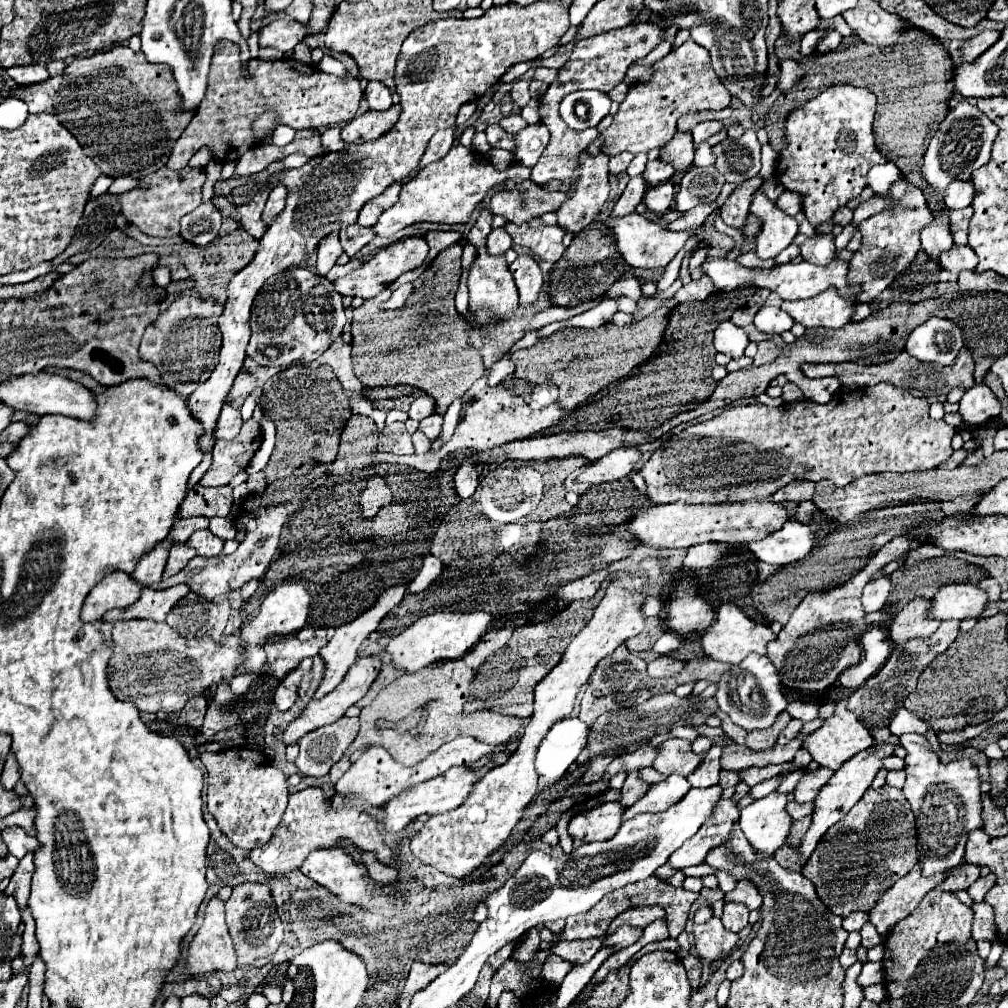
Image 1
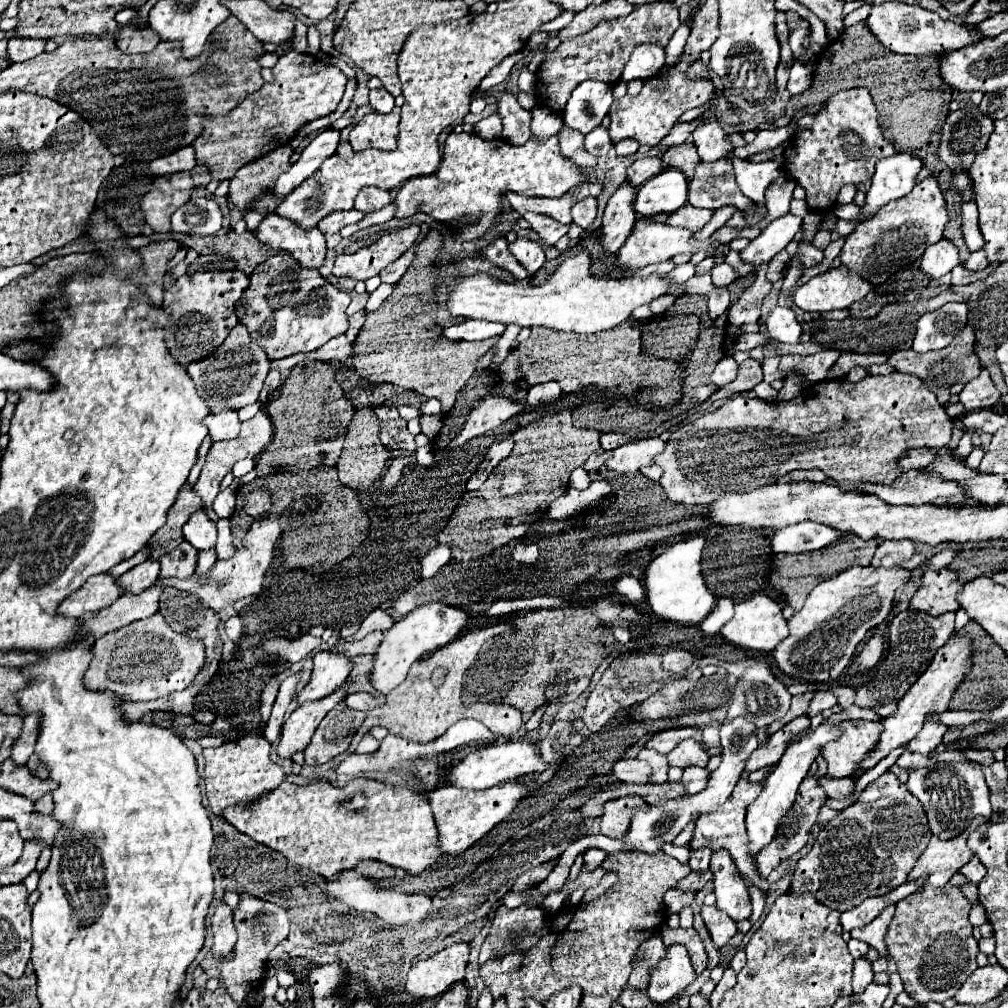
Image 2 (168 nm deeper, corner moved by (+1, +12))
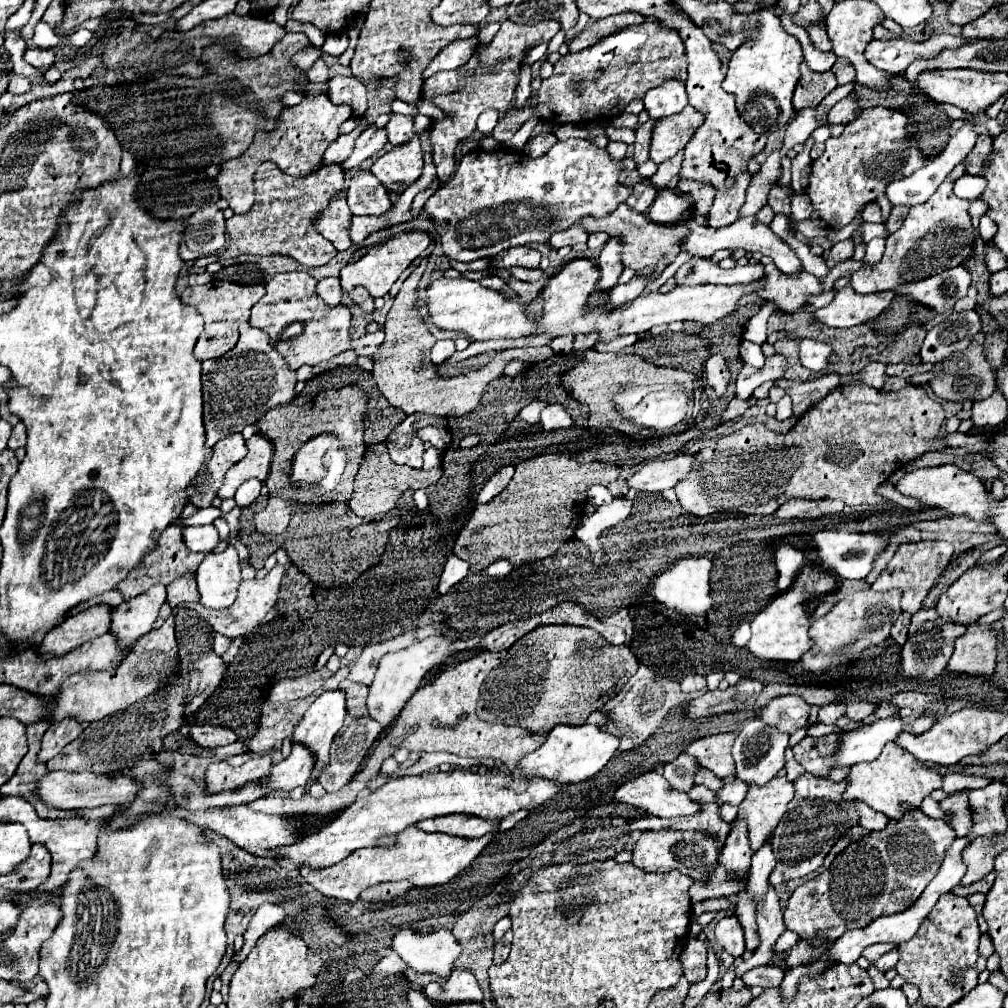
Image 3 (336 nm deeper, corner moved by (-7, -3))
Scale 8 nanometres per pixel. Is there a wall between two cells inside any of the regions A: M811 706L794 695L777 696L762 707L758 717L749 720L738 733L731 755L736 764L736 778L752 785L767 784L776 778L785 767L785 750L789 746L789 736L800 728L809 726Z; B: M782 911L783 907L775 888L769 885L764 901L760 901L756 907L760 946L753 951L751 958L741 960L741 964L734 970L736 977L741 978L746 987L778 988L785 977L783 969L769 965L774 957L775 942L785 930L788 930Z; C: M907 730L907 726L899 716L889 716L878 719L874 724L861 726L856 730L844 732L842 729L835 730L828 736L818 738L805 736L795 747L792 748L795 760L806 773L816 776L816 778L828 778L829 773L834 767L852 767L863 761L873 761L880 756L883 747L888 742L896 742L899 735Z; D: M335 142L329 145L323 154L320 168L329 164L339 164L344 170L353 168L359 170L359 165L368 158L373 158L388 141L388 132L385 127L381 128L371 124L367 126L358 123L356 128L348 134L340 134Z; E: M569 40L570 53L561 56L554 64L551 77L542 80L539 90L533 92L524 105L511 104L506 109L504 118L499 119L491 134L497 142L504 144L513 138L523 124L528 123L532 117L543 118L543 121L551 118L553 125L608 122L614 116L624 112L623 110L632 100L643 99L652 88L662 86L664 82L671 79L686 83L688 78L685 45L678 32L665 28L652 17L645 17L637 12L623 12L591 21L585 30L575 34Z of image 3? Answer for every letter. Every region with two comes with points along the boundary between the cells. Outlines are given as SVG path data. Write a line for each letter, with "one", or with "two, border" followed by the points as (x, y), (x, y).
A: two, border (757, 717), (774, 726), (790, 734)
B: two, border (768, 965), (752, 967), (740, 977)
C: two, border (844, 732), (841, 735), (837, 752), (832, 757), (835, 766)
D: two, border (367, 126), (355, 139), (351, 153), (339, 164)
E: two, border (646, 17), (641, 23), (623, 27), (580, 51), (570, 53)

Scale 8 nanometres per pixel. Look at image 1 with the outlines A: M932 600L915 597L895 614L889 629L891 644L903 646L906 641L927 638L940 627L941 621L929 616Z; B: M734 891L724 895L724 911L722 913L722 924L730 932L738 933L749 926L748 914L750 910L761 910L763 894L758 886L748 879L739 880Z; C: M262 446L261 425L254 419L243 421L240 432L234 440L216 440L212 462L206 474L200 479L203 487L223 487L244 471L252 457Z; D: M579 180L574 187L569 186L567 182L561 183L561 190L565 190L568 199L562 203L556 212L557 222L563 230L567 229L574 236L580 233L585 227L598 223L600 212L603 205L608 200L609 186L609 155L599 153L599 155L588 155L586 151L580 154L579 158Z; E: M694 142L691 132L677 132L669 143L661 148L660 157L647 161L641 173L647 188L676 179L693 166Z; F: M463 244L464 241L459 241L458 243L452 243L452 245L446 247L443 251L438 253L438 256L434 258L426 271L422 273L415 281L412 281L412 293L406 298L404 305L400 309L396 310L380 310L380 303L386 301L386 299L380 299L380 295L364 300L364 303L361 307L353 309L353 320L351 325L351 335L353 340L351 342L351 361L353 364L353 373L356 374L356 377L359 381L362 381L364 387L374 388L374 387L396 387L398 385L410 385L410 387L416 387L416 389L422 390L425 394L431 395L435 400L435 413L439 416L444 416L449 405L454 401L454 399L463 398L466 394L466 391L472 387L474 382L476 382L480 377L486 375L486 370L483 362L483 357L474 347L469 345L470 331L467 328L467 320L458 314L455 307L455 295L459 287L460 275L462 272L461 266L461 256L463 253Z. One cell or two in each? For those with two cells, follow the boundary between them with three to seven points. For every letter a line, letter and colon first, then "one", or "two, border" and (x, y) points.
A: one
B: two, border (725, 901), (741, 902), (750, 909)
C: one
D: one
E: two, border (658, 158), (668, 163), (674, 169), (676, 175)
F: one

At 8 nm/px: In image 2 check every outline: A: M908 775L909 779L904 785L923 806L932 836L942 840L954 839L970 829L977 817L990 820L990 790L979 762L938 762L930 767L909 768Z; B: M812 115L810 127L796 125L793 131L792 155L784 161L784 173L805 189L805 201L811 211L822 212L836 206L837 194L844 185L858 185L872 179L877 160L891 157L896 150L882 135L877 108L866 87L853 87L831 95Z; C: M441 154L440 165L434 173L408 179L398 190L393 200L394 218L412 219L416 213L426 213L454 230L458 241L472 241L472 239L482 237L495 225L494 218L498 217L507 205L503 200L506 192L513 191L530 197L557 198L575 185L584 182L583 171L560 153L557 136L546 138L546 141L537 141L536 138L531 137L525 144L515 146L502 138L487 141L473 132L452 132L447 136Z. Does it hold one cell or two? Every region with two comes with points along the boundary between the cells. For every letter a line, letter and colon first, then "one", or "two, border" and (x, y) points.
A: one
B: one
C: one

